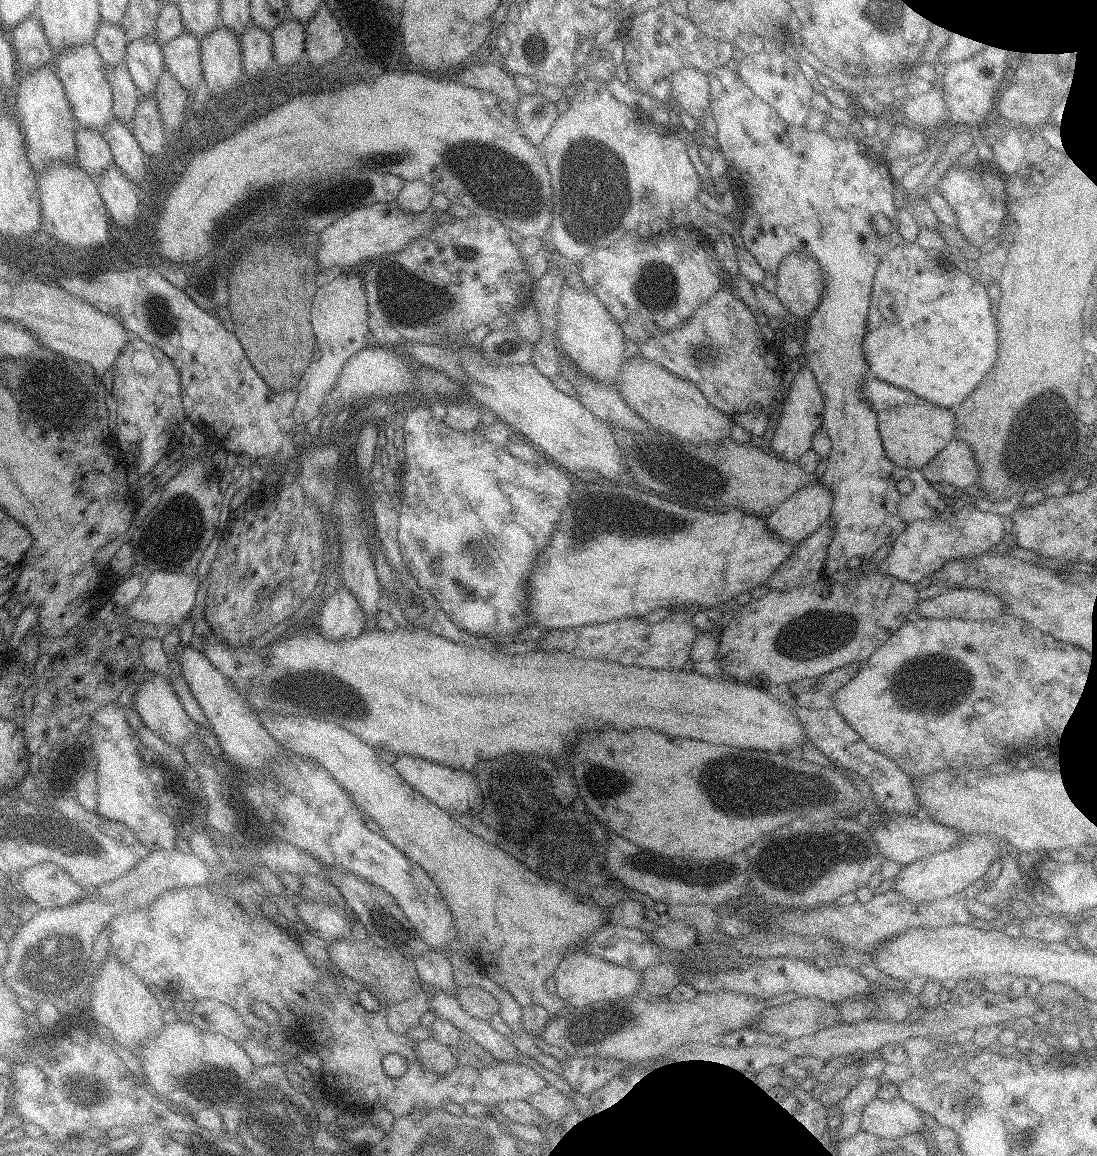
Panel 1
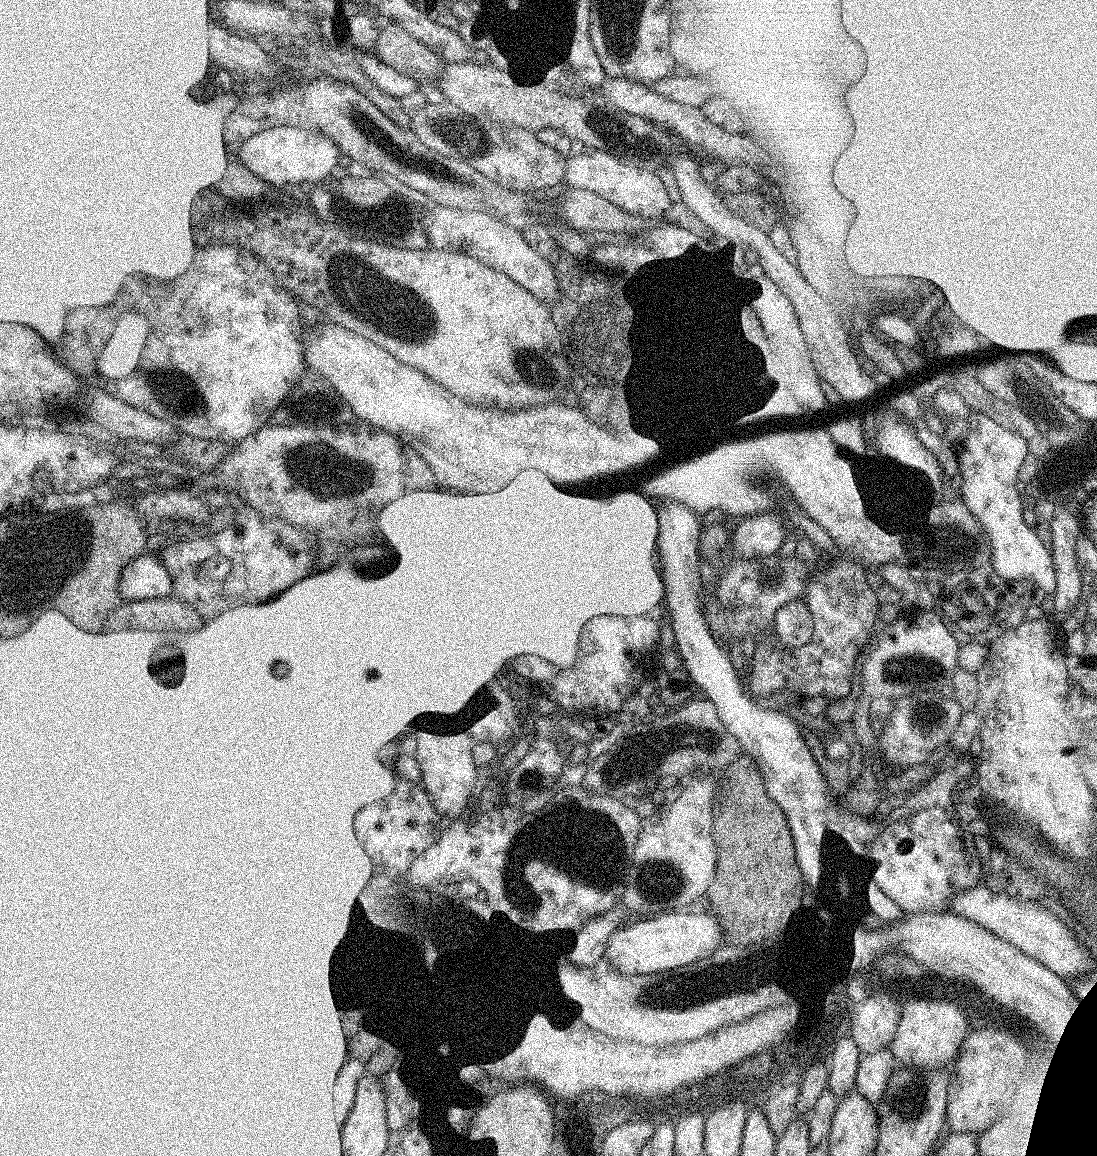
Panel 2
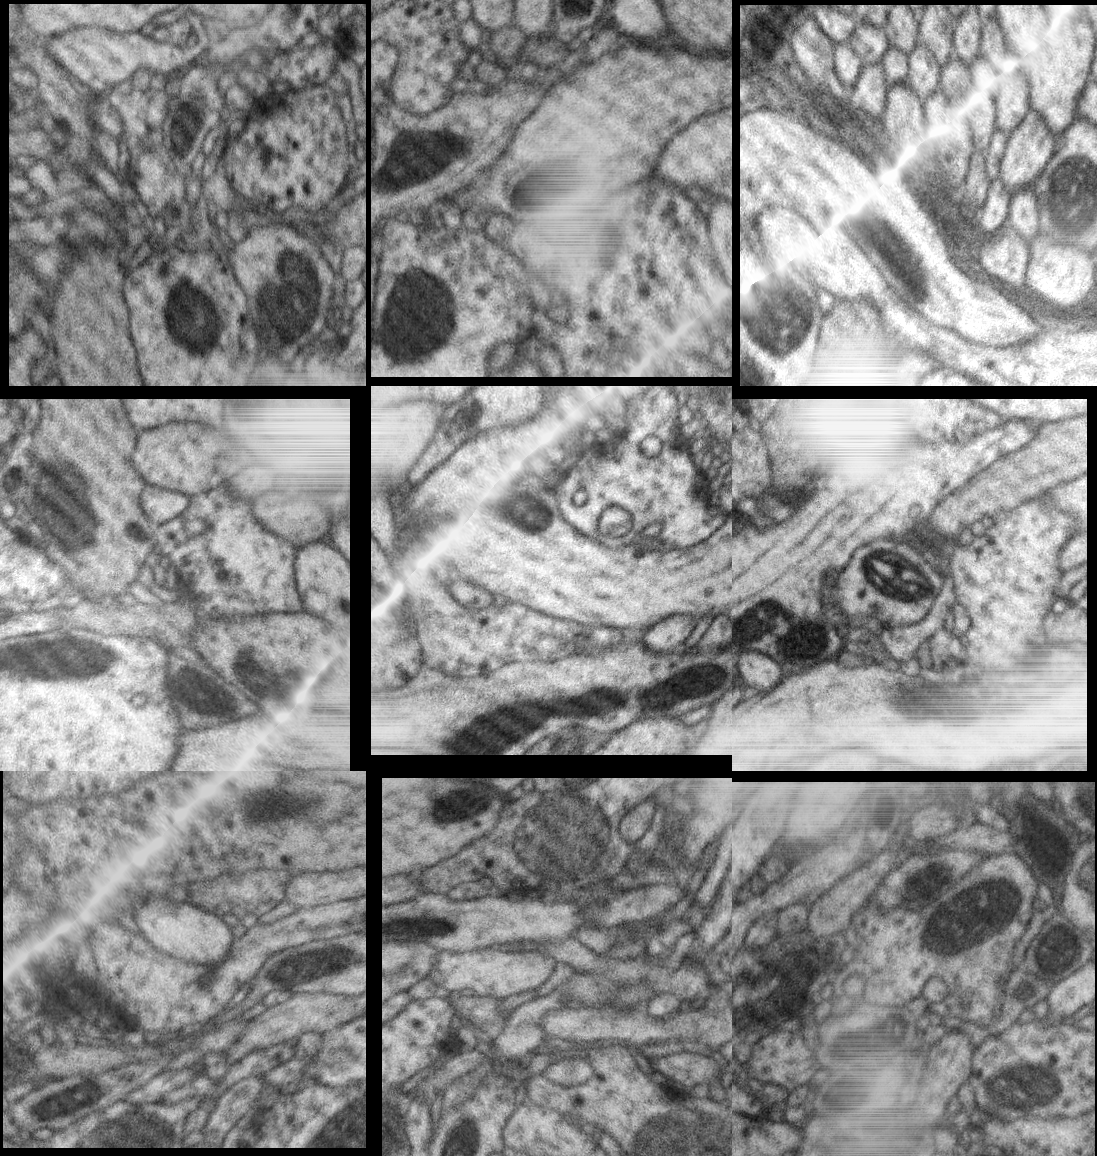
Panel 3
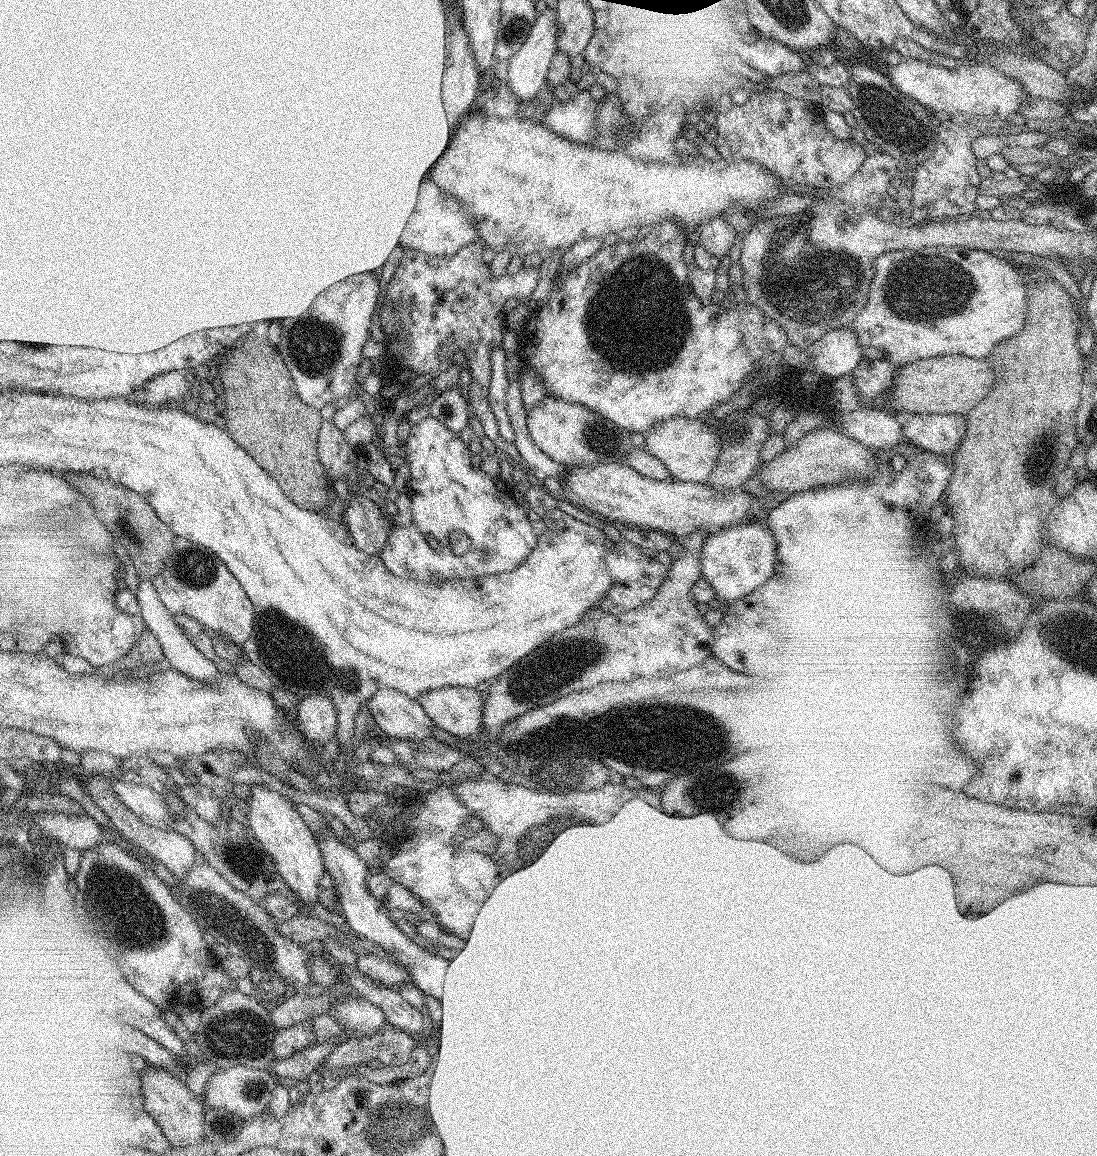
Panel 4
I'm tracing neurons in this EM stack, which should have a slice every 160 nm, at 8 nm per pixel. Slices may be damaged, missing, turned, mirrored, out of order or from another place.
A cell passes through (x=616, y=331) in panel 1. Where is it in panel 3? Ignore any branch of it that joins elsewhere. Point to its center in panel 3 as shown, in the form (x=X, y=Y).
(x=509, y=391)

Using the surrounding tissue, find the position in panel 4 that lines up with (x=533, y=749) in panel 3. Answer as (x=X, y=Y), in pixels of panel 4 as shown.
(x=597, y=771)

